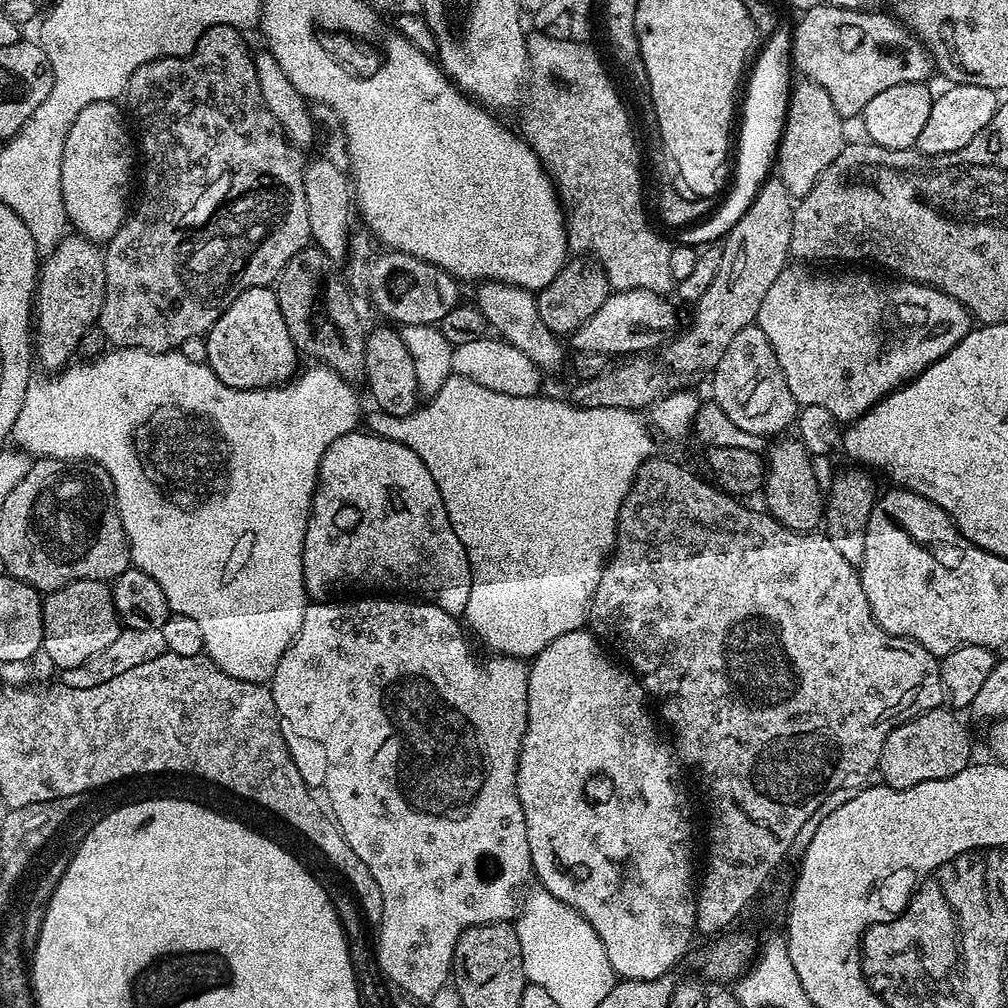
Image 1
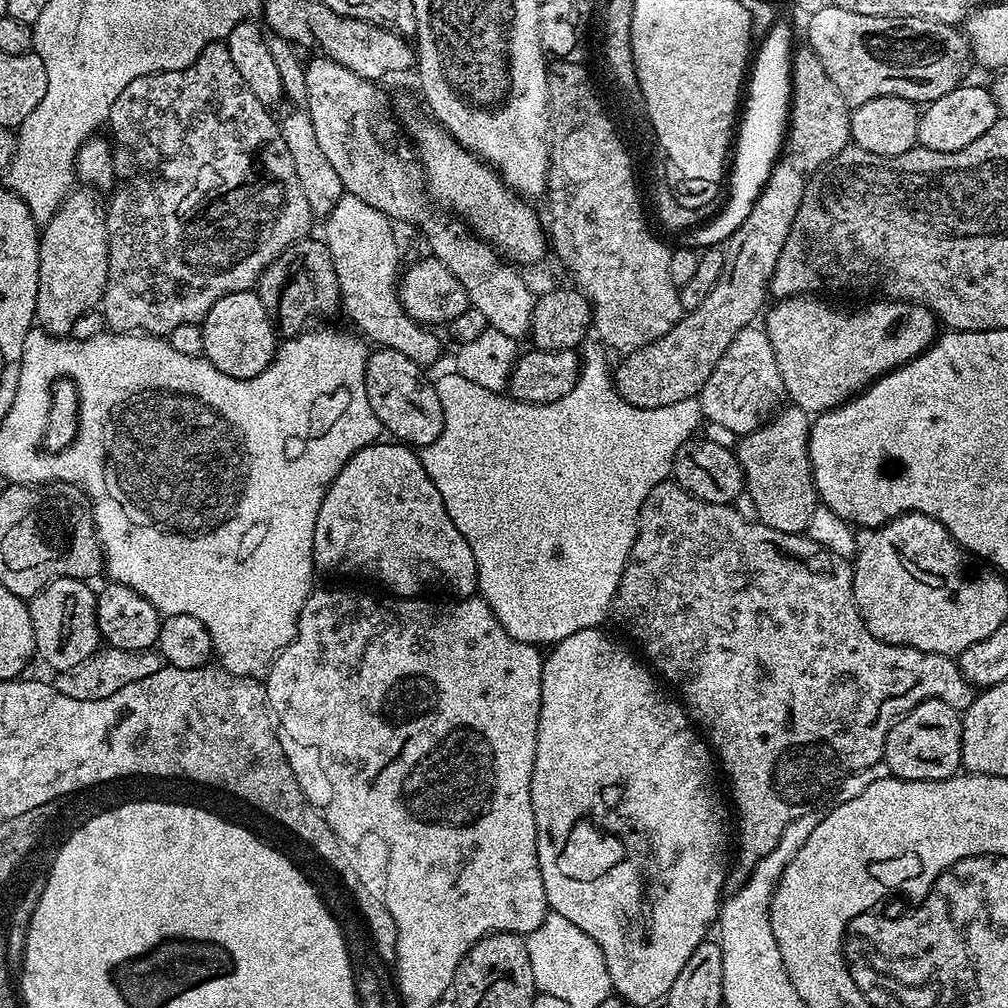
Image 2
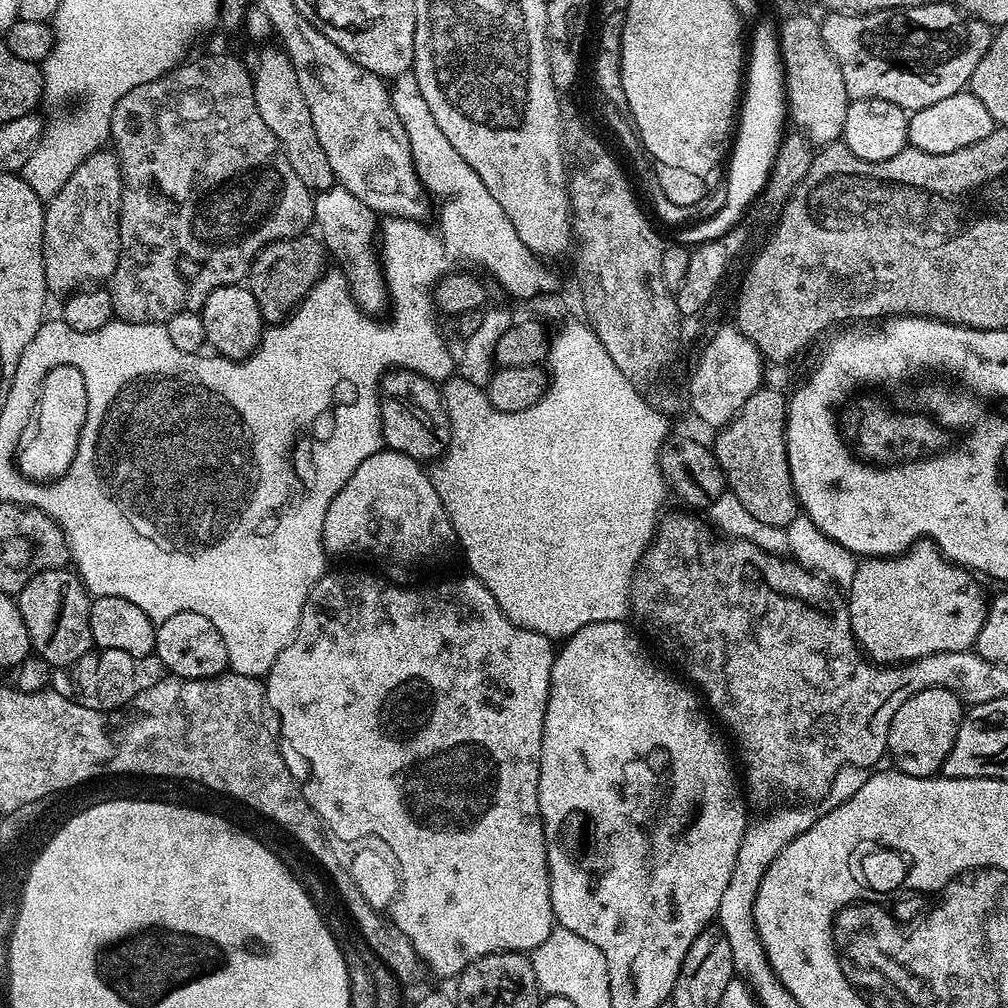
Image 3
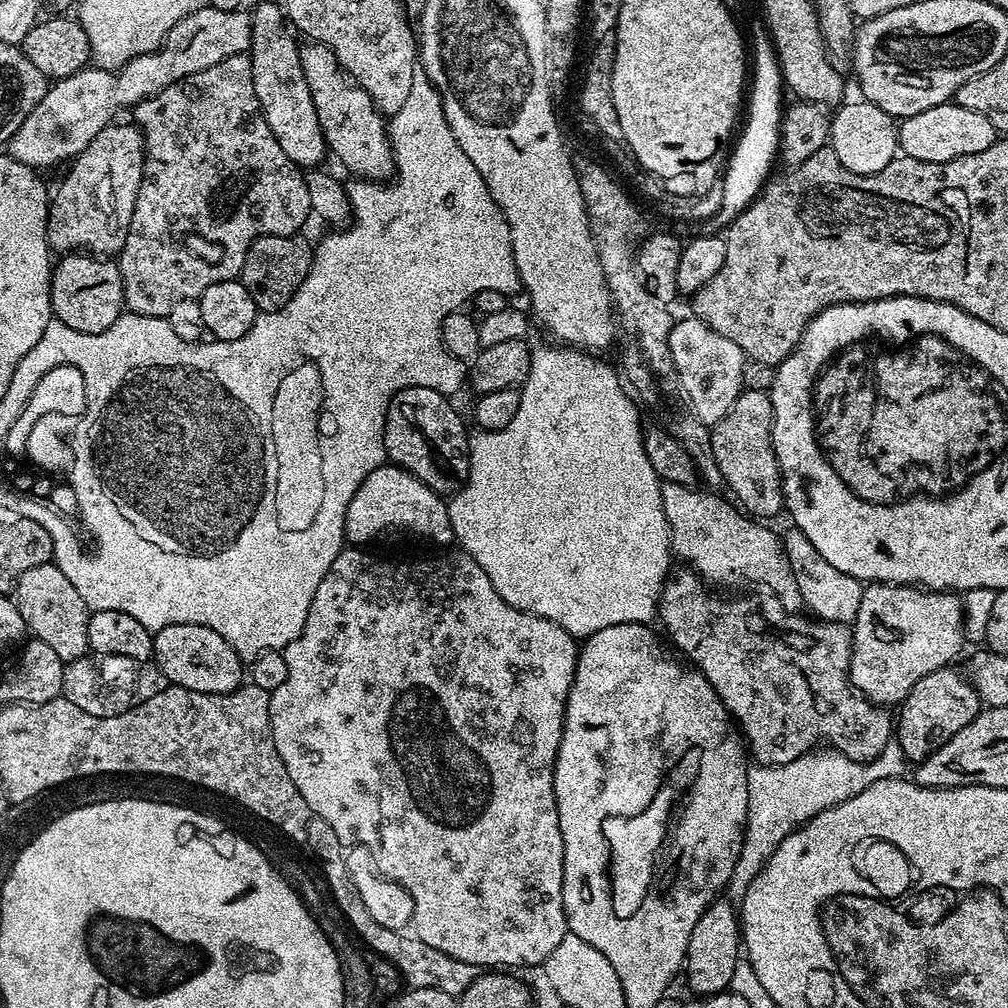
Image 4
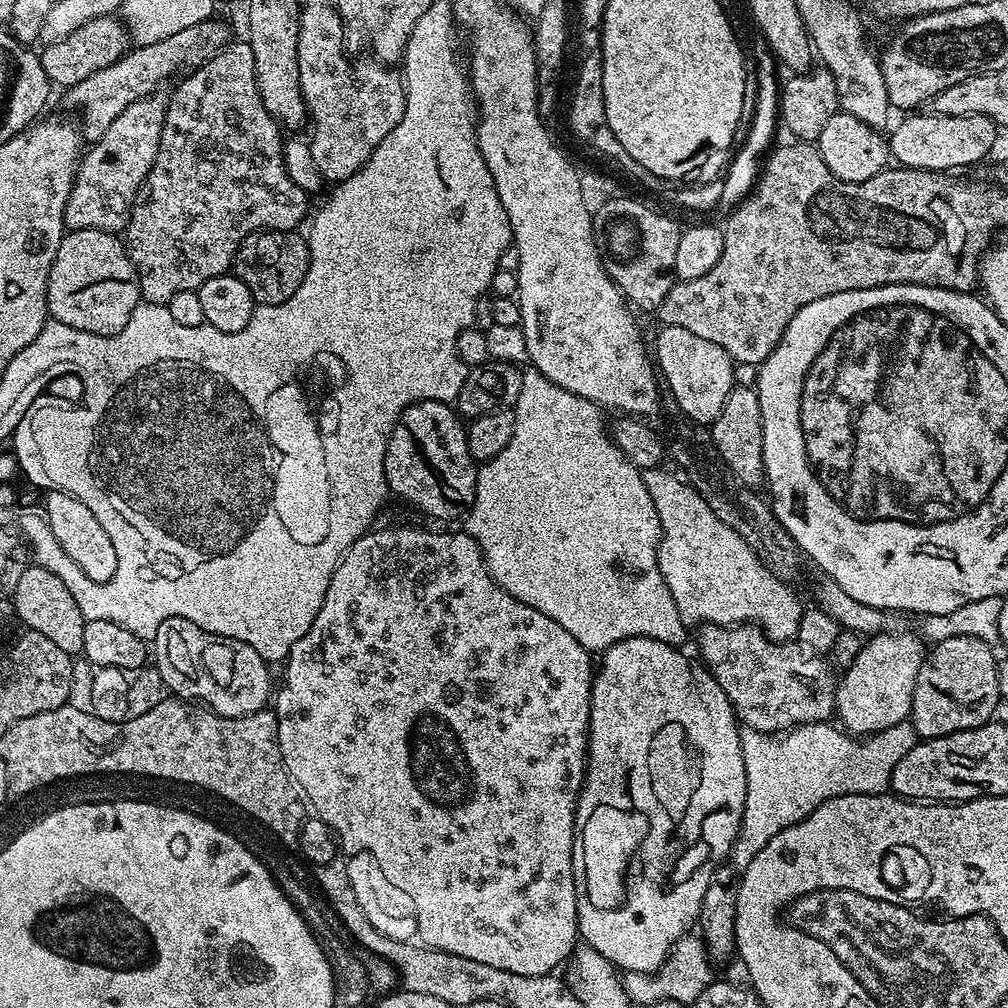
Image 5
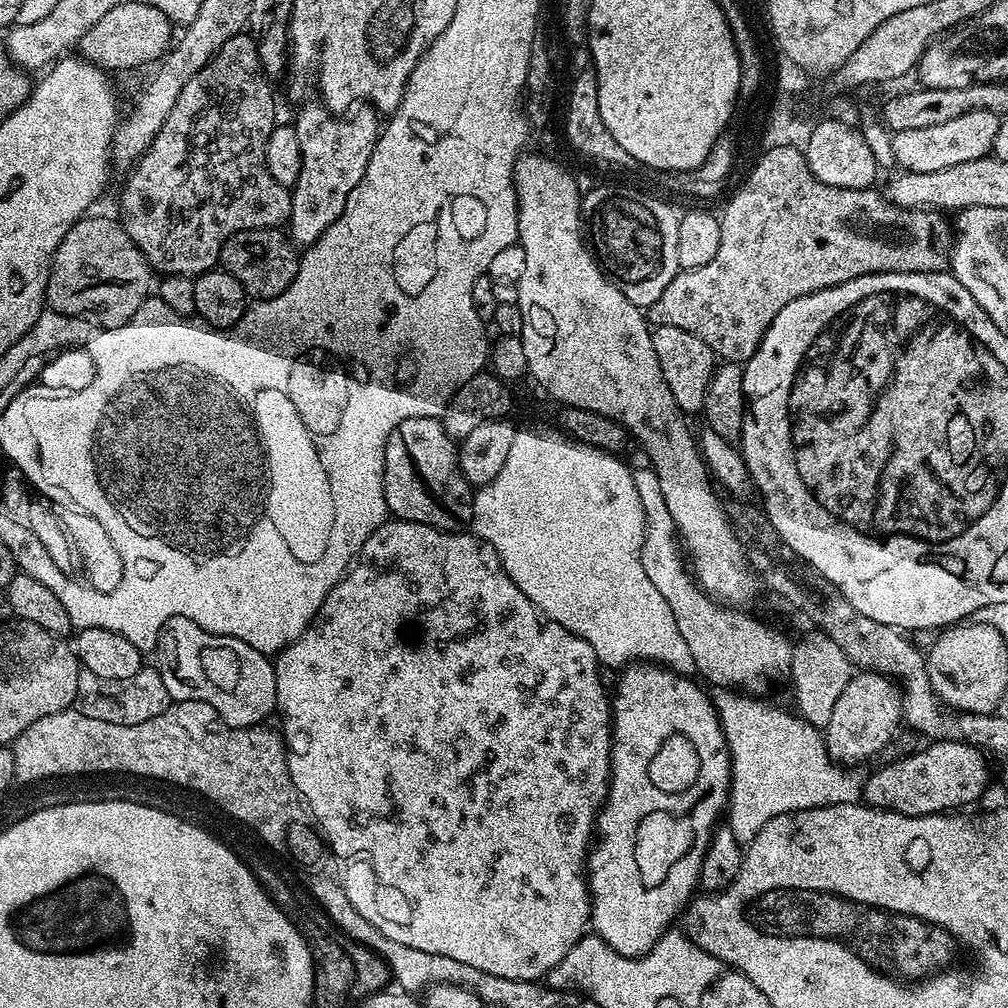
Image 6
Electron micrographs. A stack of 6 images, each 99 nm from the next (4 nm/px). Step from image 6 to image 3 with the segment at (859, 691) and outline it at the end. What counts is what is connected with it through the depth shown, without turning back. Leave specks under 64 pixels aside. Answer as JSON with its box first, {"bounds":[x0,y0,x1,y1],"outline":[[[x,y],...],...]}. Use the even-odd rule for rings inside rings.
{"bounds":[846,538,990,666],"outline":[[[927,538],[894,556],[861,559],[851,576],[848,592],[846,588],[850,626],[864,655],[880,666],[930,654],[967,652],[988,616],[990,600],[984,597],[981,581],[969,569],[953,564]]]}

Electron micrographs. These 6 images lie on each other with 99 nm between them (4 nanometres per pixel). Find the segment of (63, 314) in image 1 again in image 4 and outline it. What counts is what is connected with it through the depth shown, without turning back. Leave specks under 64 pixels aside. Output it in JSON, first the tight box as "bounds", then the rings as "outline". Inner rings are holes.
{"bounds":[48,123,144,258],"outline":[[[135,123],[107,124],[71,161],[72,169],[50,196],[48,247],[60,254],[83,250],[94,257],[112,258],[124,249],[130,218],[144,177],[144,136]]]}

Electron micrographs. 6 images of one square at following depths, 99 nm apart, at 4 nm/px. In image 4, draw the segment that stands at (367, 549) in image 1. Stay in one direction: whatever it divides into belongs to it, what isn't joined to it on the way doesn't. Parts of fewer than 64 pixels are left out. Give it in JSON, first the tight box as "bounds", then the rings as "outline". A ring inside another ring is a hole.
{"bounds":[344,462,454,546],"outline":[[[391,462],[371,472],[358,486],[354,498],[350,498],[344,534],[352,546],[372,546],[368,544],[375,540],[425,540],[428,544],[448,544],[454,540],[445,497]]]}

